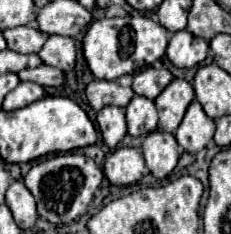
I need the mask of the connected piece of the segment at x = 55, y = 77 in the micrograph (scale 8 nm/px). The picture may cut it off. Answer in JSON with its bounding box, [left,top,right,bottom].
[18,65,64,87]

